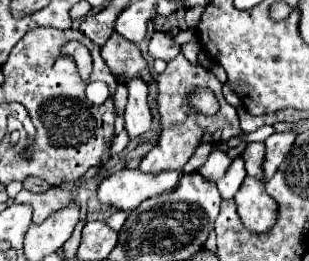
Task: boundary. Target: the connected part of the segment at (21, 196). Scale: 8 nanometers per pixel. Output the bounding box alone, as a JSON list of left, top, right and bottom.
[16,189,72,223]

